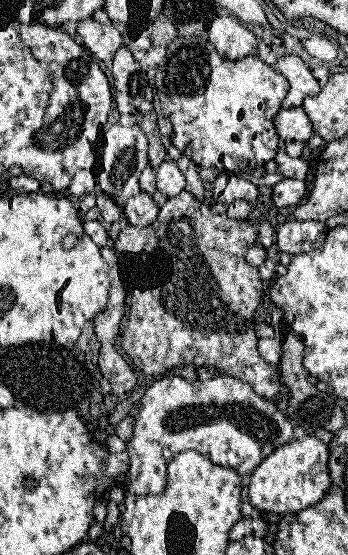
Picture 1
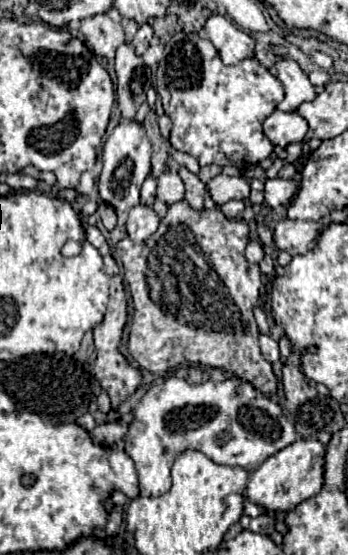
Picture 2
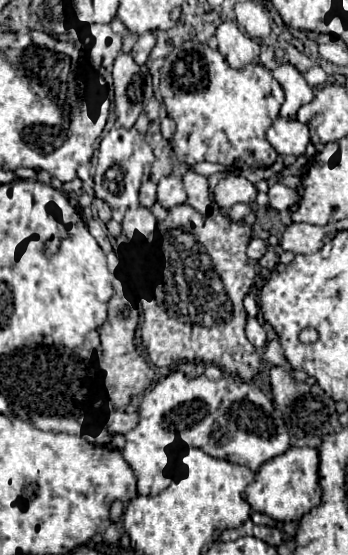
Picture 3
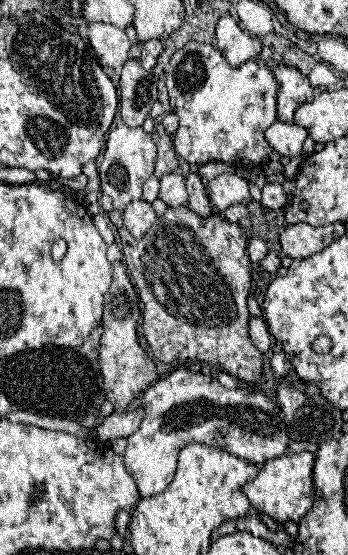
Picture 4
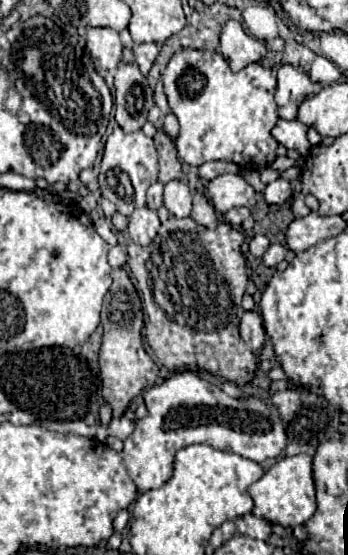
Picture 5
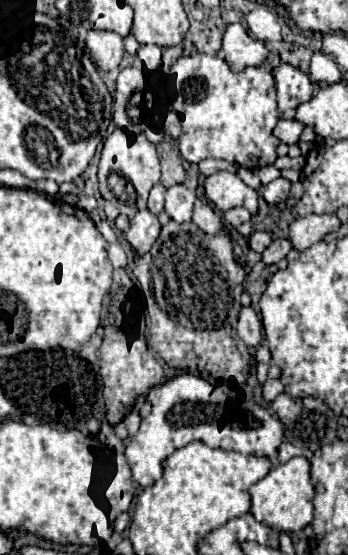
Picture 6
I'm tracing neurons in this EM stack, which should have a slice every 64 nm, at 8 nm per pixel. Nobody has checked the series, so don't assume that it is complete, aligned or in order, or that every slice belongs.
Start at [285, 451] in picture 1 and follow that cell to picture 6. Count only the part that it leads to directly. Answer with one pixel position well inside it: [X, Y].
[284, 498]

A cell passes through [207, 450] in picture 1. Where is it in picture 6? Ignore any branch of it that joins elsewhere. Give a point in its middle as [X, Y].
[185, 410]

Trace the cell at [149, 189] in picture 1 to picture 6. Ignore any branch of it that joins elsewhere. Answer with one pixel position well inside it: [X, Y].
[158, 194]

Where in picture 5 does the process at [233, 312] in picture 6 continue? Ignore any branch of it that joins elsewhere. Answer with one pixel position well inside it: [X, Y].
[193, 290]

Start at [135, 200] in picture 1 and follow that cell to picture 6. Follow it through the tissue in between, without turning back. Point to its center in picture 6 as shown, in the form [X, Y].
[145, 229]

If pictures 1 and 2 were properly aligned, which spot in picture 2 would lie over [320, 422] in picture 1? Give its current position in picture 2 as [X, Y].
[322, 422]

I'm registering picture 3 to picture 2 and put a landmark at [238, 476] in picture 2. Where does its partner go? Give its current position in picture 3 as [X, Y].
[238, 478]

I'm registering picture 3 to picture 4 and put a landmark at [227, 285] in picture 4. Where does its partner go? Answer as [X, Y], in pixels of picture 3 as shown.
[224, 282]

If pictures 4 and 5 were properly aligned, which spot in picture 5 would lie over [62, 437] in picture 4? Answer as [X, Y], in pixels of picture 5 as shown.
[61, 438]

